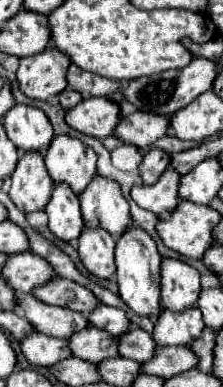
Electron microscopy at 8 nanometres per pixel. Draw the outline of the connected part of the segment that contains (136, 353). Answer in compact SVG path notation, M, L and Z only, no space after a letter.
M136 327L136 329L130 329L126 335L120 337L118 349L120 349L120 355L126 359L146 363L148 359L154 357L158 343L154 341L154 337L148 331Z

